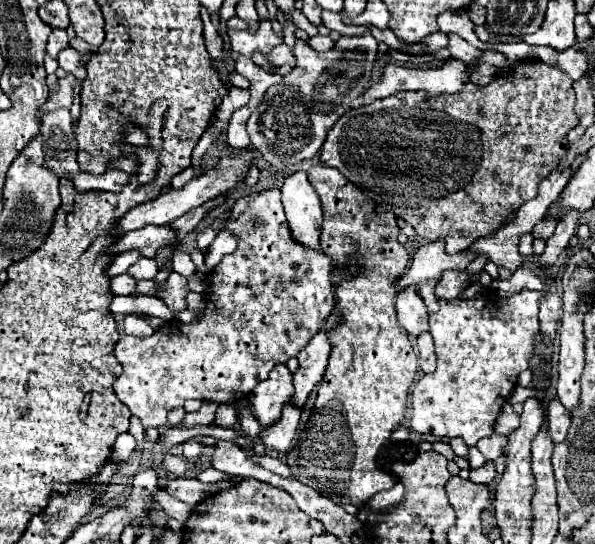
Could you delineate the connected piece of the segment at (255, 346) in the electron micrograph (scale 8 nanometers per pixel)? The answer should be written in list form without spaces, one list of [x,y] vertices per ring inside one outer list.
[[[278,188],[238,198],[232,206],[230,218],[224,220],[224,228],[234,234],[238,248],[234,254],[224,256],[206,276],[206,308],[198,312],[190,324],[178,320],[172,324],[166,322],[148,338],[124,334],[114,348],[114,354],[124,368],[122,376],[114,382],[114,392],[130,412],[142,420],[144,428],[164,426],[166,414],[172,408],[184,406],[184,402],[192,398],[202,402],[234,404],[236,400],[250,396],[258,382],[268,380],[274,364],[288,362],[288,358],[296,356],[334,310],[334,290],[330,282],[334,264],[324,252],[304,248],[304,244],[292,240]]]

